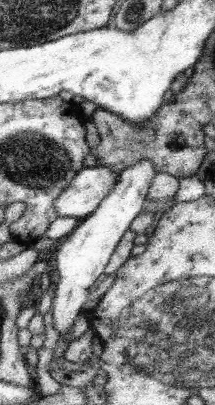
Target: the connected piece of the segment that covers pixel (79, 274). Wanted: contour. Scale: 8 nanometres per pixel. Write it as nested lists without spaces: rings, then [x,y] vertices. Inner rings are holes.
[[[141,157],[137,163],[121,169],[105,201],[101,201],[101,205],[97,205],[97,209],[89,217],[79,221],[79,225],[69,235],[65,235],[59,243],[55,243],[53,247],[55,259],[51,261],[51,267],[57,269],[59,283],[51,303],[51,315],[57,333],[65,333],[75,323],[75,315],[81,311],[85,303],[87,287],[95,283],[95,279],[103,273],[103,267],[107,265],[117,241],[125,235],[125,231],[131,229],[131,223],[137,221],[137,217],[141,217],[155,175],[157,169],[153,167],[153,161],[149,157]]]

